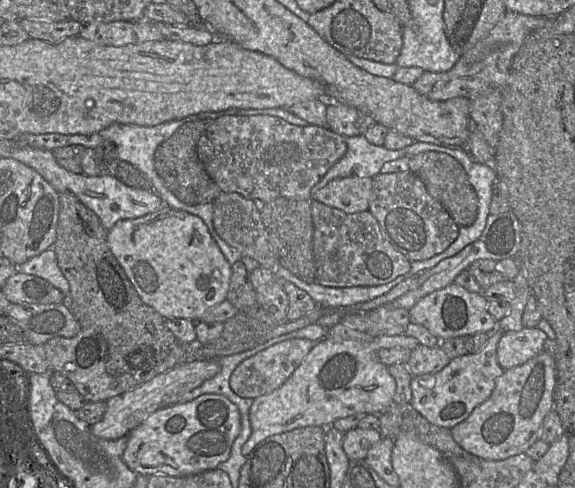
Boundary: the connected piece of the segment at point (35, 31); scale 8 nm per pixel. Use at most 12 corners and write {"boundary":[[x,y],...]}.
{"boundary":[[22,19],[30,38],[57,44],[79,35],[75,20]]}

